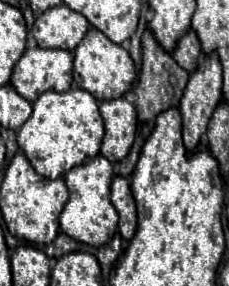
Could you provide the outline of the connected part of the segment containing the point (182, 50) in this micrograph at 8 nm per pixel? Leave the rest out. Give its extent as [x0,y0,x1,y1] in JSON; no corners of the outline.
[174,30,202,72]

